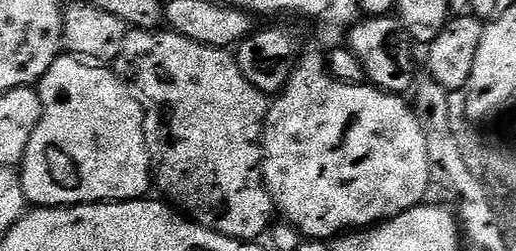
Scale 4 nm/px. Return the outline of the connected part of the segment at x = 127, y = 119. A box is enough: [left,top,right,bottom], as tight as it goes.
[21,56,153,207]

